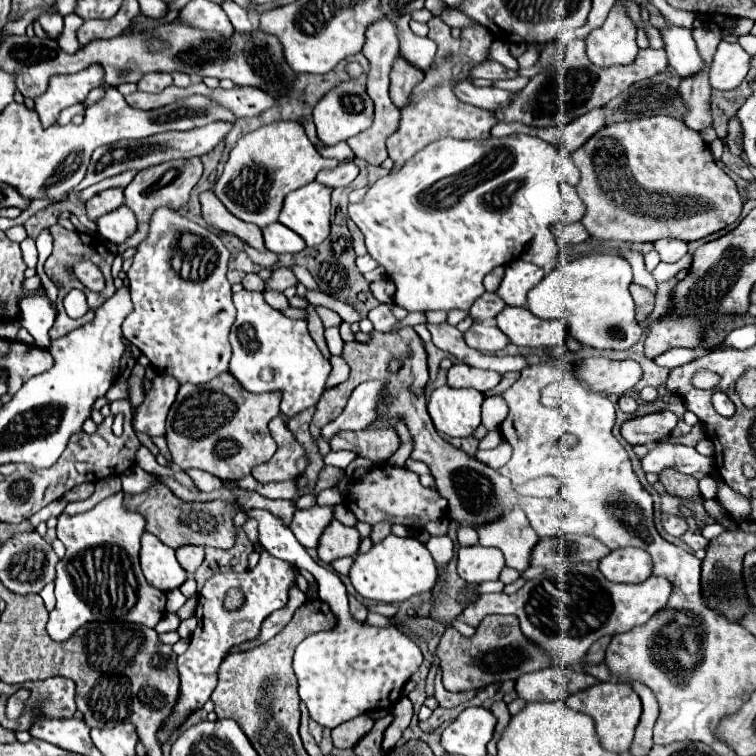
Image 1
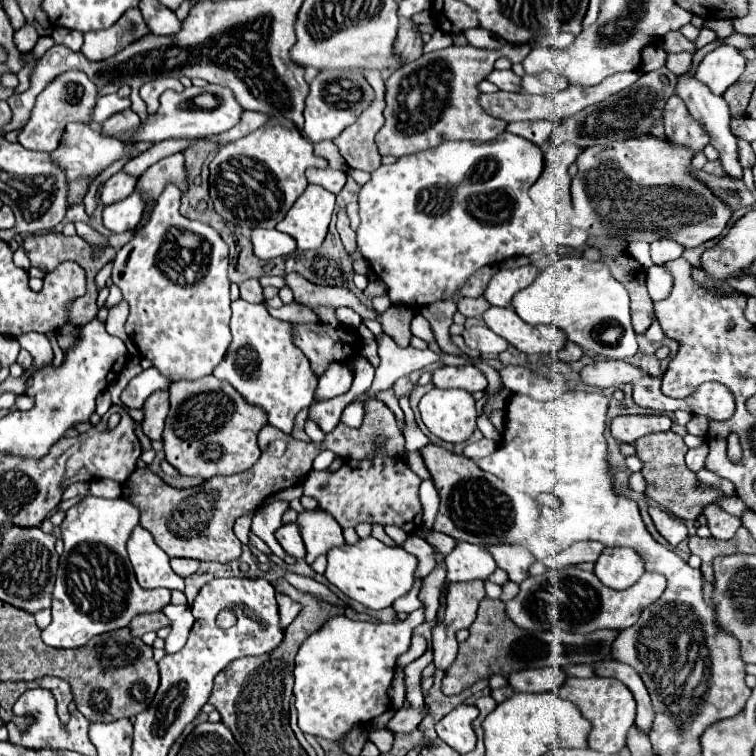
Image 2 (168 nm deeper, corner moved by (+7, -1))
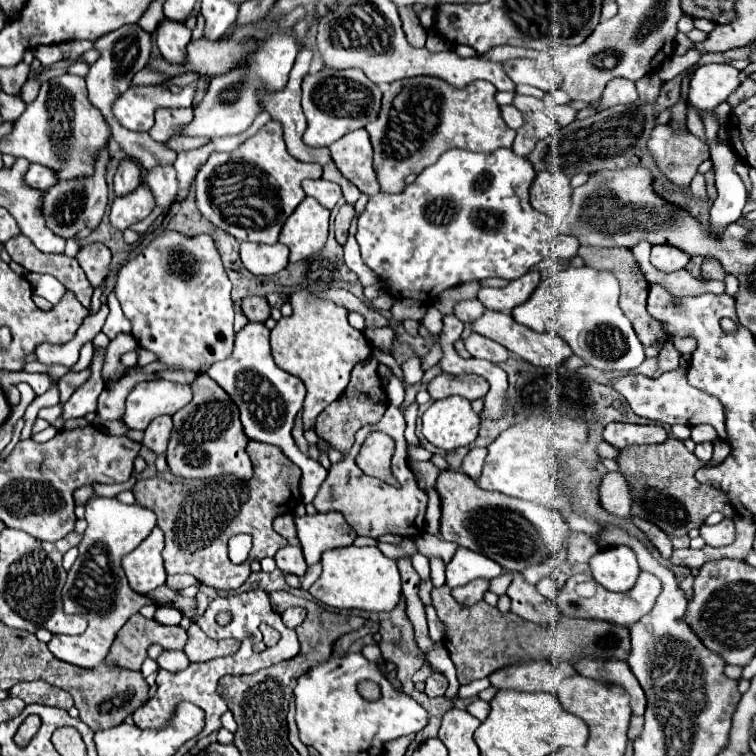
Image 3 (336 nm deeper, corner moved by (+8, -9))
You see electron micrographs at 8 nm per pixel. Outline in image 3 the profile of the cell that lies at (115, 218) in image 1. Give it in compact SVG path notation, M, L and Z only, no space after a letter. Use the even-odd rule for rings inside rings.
M140 185L136 191L132 191L126 197L116 197L110 207L110 223L114 229L124 231L130 225L146 219L154 209L154 197L150 189Z

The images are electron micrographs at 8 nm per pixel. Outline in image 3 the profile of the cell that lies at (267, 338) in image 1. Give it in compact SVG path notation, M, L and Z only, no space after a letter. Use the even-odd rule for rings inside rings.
M248 321L238 333L236 333L236 345L234 351L228 359L214 363L206 371L238 405L240 409L240 419L244 425L244 433L252 441L262 441L276 445L284 451L286 457L290 457L300 469L302 469L302 481L300 481L300 491L302 491L302 501L310 503L320 487L320 483L326 479L326 469L322 463L312 461L300 449L296 447L290 429L294 427L294 417L302 409L304 401L304 383L296 379L294 375L288 375L284 369L276 367L276 361L272 359L272 349L270 349L270 329L264 323L252 323Z

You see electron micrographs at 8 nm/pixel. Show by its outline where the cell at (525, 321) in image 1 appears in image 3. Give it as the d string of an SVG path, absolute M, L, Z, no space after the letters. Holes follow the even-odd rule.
M484 311L484 315L480 319L476 319L472 323L472 329L484 337L490 337L492 341L504 345L508 351L516 353L518 357L522 357L524 361L536 365L536 367L556 367L560 363L564 363L564 359L568 359L572 355L572 349L568 347L568 343L564 343L562 337L552 335L552 333L536 333L520 323L516 323L512 319L512 315L508 313L498 313L498 311Z

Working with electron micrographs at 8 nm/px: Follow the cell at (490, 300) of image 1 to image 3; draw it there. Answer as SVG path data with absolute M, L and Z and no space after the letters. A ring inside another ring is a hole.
M478 299L460 301L460 303L454 307L454 315L456 315L462 323L474 323L482 313L484 313L484 305L482 305Z

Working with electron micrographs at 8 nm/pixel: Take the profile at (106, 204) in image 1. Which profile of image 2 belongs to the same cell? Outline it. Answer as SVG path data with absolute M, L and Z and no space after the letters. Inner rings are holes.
M125 171L115 173L111 179L107 179L107 183L101 189L101 203L111 205L129 197L135 191L135 183L137 183L137 177L131 177L129 173Z

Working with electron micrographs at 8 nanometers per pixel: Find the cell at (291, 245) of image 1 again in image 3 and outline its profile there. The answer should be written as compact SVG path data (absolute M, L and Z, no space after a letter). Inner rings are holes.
M242 243L240 257L248 271L254 275L274 275L288 265L288 247L282 243L262 245L262 243Z

